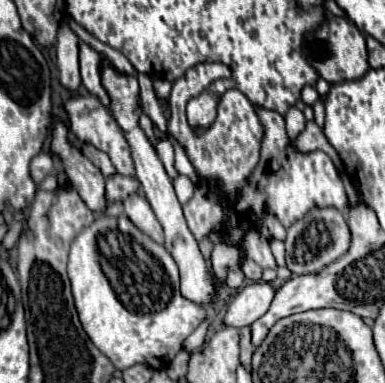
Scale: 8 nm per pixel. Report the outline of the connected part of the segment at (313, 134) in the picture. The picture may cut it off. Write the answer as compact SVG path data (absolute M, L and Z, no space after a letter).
M307 122L305 130L297 136L295 144L297 144L297 148L299 148L301 152L323 150L323 152L327 152L327 154L333 154L333 148L331 148L329 140L325 138L323 130L321 130L315 122Z

